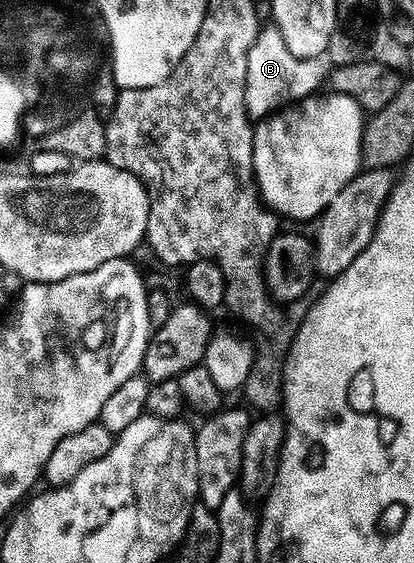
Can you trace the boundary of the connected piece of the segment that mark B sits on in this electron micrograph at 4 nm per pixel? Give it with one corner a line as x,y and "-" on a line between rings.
274,26
262,27
247,54
247,86
245,105
250,118
270,116
278,108
288,108
298,100
314,95
327,80
327,68
320,59
296,57
287,50
283,35

